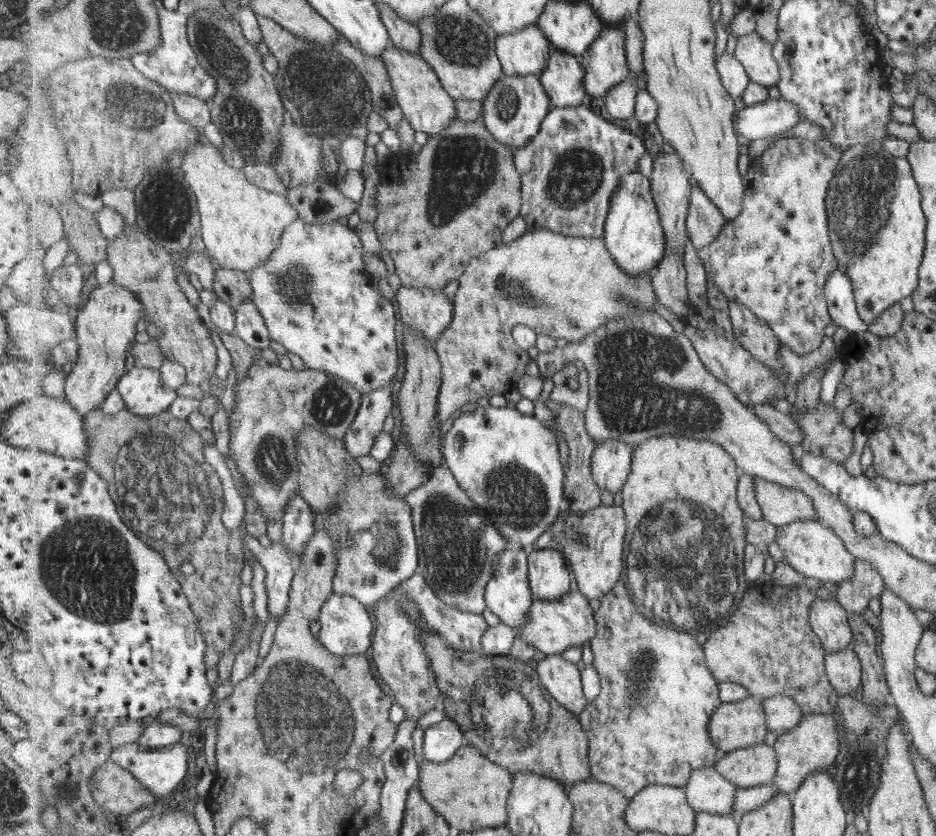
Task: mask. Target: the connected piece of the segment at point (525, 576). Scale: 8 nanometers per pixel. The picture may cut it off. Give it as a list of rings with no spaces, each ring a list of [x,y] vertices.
[[[510,547],[505,553],[493,560],[493,578],[489,580],[485,592],[488,608],[501,620],[501,622],[518,630],[529,622],[529,612],[533,606],[534,598],[529,583],[529,550]]]

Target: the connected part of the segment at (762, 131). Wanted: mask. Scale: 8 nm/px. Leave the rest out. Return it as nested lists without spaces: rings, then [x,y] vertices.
[[[768,99],[756,105],[745,106],[737,113],[735,128],[737,134],[751,140],[779,136],[799,124],[799,106],[785,100]]]

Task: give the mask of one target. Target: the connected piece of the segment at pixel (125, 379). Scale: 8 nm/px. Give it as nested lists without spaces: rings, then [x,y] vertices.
[[[134,366],[121,377],[118,388],[126,409],[142,417],[165,413],[178,398],[175,390],[164,384],[160,369]]]

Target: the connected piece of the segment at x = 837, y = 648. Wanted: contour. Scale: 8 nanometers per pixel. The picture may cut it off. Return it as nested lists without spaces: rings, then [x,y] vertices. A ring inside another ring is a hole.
[[[836,598],[815,600],[810,622],[826,652],[841,652],[853,644],[849,611]]]

